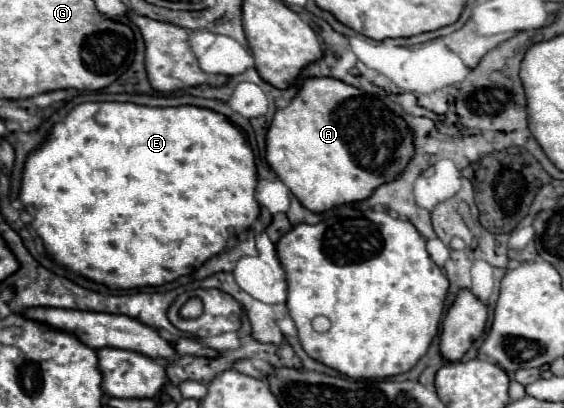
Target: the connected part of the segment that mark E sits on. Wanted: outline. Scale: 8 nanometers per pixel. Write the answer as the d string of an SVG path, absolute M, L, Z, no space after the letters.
M81 103L69 111L63 123L57 123L43 147L33 151L27 157L23 171L23 185L19 199L25 209L35 217L31 223L37 235L43 239L47 253L67 265L69 269L81 273L87 279L115 287L115 289L133 289L133 287L157 287L169 281L175 281L181 275L201 267L211 257L219 255L231 237L237 237L241 231L247 231L261 215L261 207L255 199L259 185L255 157L247 145L243 133L225 117L201 107L145 107L135 103Z

